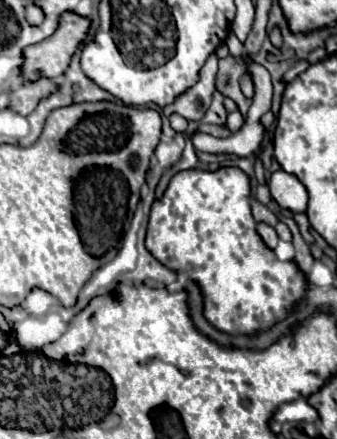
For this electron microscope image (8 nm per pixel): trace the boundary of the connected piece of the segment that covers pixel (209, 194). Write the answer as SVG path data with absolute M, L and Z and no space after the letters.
M220 167L216 171L178 171L170 179L162 199L152 203L144 245L164 267L176 273L184 271L194 283L198 283L204 297L206 321L228 335L254 337L268 331L294 313L296 303L300 303L308 291L308 279L296 261L290 259L282 263L274 249L266 247L262 237L256 233L256 221L250 211L250 179L238 167Z

